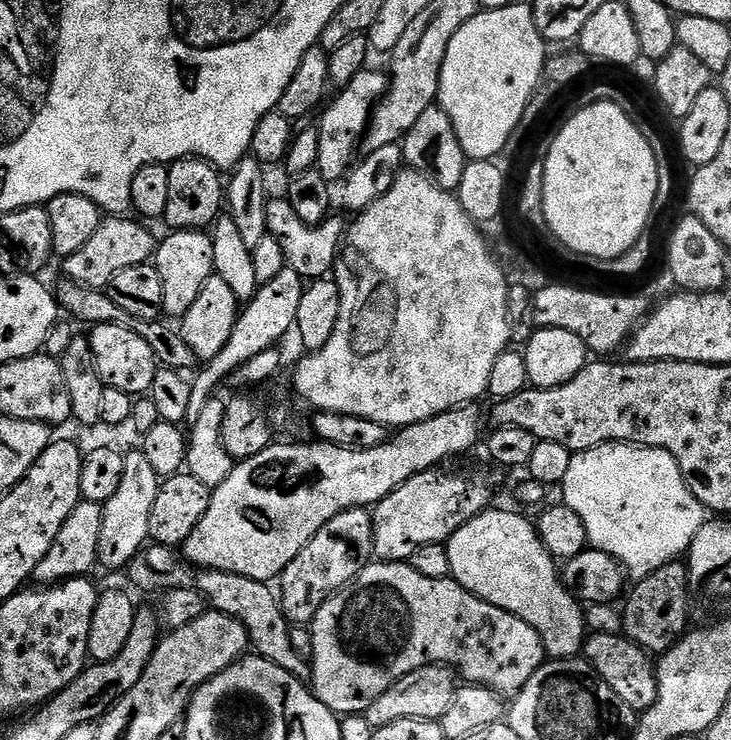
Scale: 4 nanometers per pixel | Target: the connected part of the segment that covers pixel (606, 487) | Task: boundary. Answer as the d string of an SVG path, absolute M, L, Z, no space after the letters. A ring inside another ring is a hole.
M613 442L600 444L585 452L573 452L562 491L563 503L574 510L578 518L582 518L589 545L617 560L621 568L631 575L633 572L636 578L649 576L654 574L654 570L679 561L706 522L706 509L698 502L698 498L694 498L680 463L666 450L646 448L643 444Z

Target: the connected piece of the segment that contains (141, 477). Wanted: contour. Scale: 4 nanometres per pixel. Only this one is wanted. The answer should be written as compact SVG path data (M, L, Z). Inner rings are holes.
M143 450L124 454L122 466L122 482L114 498L102 505L102 534L98 537L99 567L127 569L128 563L149 543L150 509L154 507L154 498L158 498L162 477L154 474L154 466L150 466Z

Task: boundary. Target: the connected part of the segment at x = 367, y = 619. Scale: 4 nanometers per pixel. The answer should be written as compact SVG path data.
M369 562L357 576L348 581L345 587L334 592L330 599L321 606L316 619L310 625L310 631L312 631L312 656L310 655L312 678L310 687L330 711L339 714L341 717L363 714L394 681L401 680L406 674L410 674L427 664L445 665L459 673L467 683L480 684L482 687L490 689L491 692L500 693L501 697L512 698L517 692L521 692L526 686L526 682L530 682L530 678L534 678L534 674L546 662L544 643L538 634L538 630L534 630L534 626L530 626L530 622L522 622L522 618L518 618L498 606L490 606L490 602L470 594L470 590L463 588L457 580L426 578L423 574L418 574L418 570L414 570L406 562Z

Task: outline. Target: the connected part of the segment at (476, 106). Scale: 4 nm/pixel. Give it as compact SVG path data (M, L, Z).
M524 2L481 10L454 34L442 62L438 104L446 110L450 122L454 122L458 142L462 142L462 150L469 160L491 160L507 149L508 140L519 126L526 106L540 85L540 77L544 75L544 47L545 38L538 30L531 7Z

